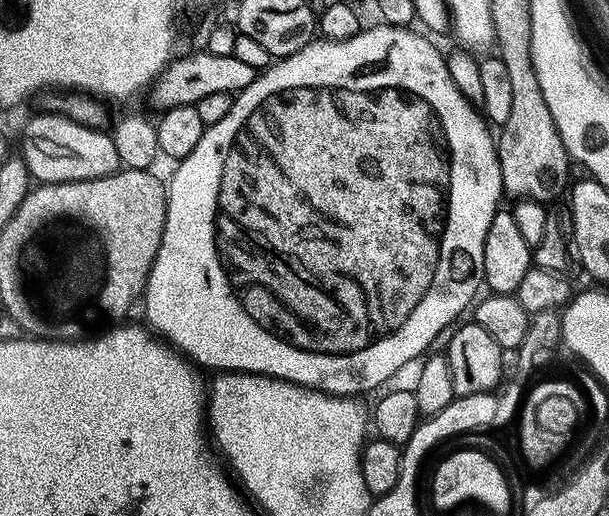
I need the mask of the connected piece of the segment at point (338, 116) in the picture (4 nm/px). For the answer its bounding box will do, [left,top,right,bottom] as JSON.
[142,25,504,396]

